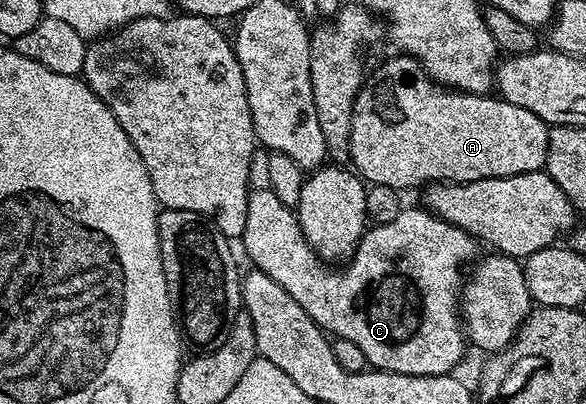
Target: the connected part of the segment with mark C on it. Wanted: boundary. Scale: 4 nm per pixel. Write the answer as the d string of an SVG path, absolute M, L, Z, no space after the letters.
M270 189L252 190L248 196L242 245L252 261L251 265L266 272L274 284L282 284L282 288L286 288L286 292L294 296L298 304L302 304L302 312L306 312L306 316L310 316L310 320L314 320L321 330L336 338L350 340L357 348L362 348L362 356L366 356L369 367L395 374L434 376L451 374L460 363L466 347L466 331L458 309L460 291L466 281L464 265L477 257L478 242L471 234L448 223L446 219L425 208L401 209L398 220L365 229L352 257L337 268L316 257L293 207L282 204L282 200L278 200Z

